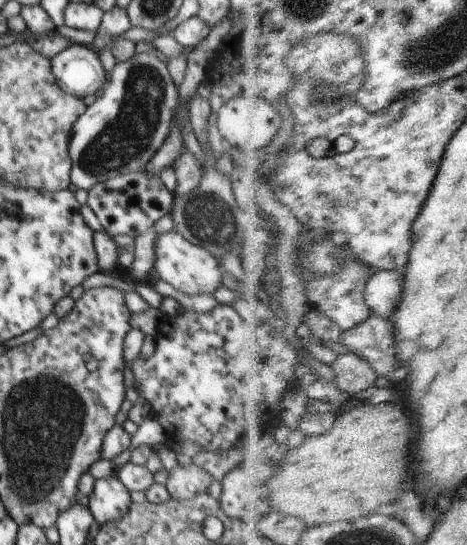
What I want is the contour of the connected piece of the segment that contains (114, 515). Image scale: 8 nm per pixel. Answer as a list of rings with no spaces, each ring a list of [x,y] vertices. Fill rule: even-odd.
[[[113,475],[96,479],[93,493],[88,498],[88,508],[99,525],[105,525],[129,515],[129,510],[133,505],[130,491],[118,477],[113,477]]]

